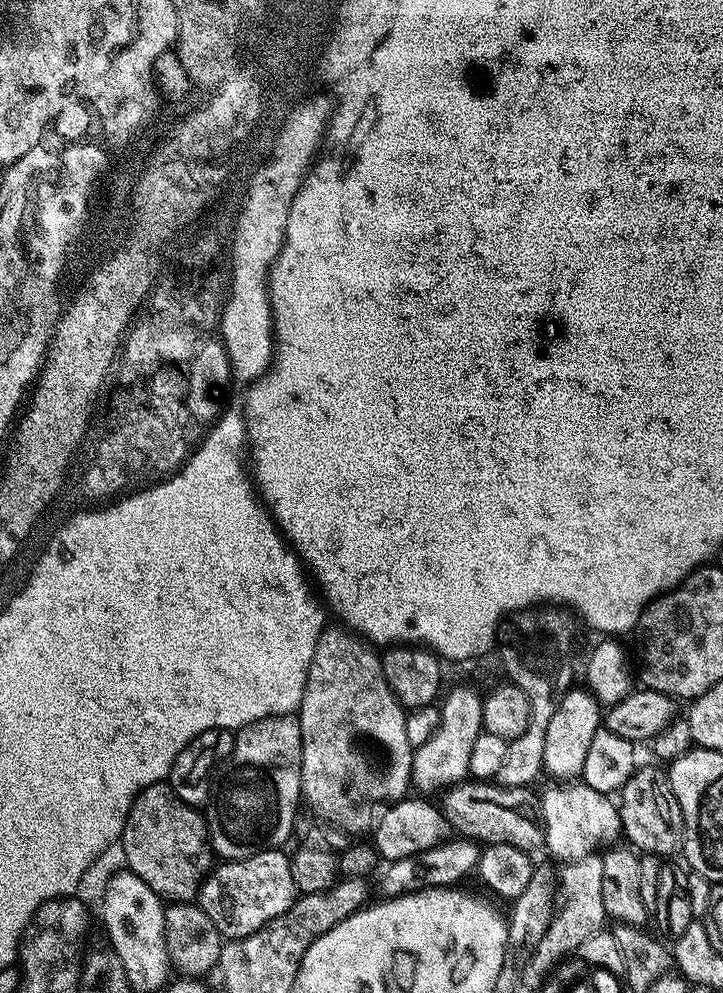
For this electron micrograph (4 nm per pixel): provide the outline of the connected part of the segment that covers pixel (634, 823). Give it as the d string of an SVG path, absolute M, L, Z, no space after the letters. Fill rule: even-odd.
M637 767L633 771L632 777L625 782L624 787L618 793L618 807L620 813L620 826L623 835L628 835L627 843L633 849L649 856L659 856L661 858L672 858L681 851L684 842L684 819L680 813L678 802L672 793L672 787L668 785L667 775L656 768Z

